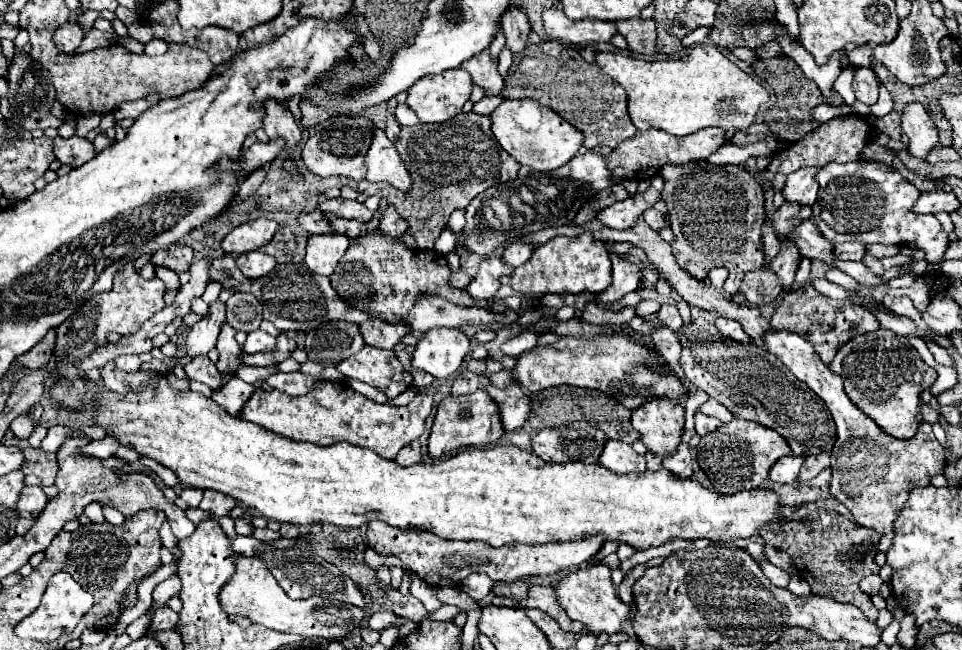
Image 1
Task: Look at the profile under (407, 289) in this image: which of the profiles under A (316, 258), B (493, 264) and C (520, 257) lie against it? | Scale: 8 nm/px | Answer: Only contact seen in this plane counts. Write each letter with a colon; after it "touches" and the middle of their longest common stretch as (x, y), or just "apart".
A: touches (340, 259)
B: touches (474, 297)
C: apart

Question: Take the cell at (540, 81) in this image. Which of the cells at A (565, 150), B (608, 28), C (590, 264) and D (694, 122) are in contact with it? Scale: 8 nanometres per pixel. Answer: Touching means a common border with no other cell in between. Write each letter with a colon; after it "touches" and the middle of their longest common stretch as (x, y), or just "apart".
A: touches (553, 111)
B: touches (563, 43)
C: apart
D: touches (623, 89)

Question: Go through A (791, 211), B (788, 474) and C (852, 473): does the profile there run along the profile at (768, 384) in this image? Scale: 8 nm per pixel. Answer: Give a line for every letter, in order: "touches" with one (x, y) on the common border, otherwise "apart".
A: apart
B: touches (796, 455)
C: touches (807, 387)

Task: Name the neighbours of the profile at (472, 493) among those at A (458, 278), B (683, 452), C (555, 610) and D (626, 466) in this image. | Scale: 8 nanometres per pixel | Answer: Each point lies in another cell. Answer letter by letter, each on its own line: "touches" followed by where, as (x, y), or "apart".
A: apart
B: touches (675, 474)
C: apart
D: touches (619, 472)

